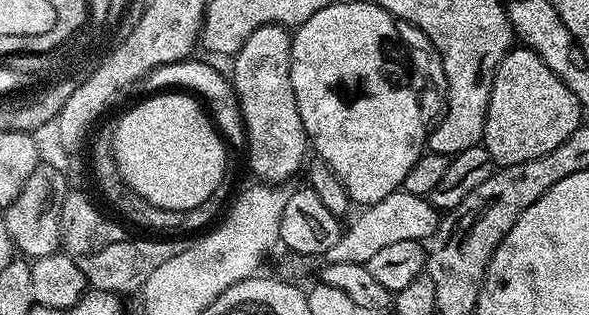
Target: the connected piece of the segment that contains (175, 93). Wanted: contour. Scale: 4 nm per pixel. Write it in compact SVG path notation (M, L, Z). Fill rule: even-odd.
M173 89L168 93L153 93L149 96L151 96L150 99L145 99L142 103L135 104L134 107L118 121L117 128L111 131L113 156L117 162L119 173L123 177L125 184L131 189L135 189L135 193L139 193L139 197L143 197L151 205L159 205L163 209L171 209L172 211L197 211L216 193L217 186L225 179L225 151L227 152L227 143L213 122L210 112L206 110L192 94L182 93L180 90Z

